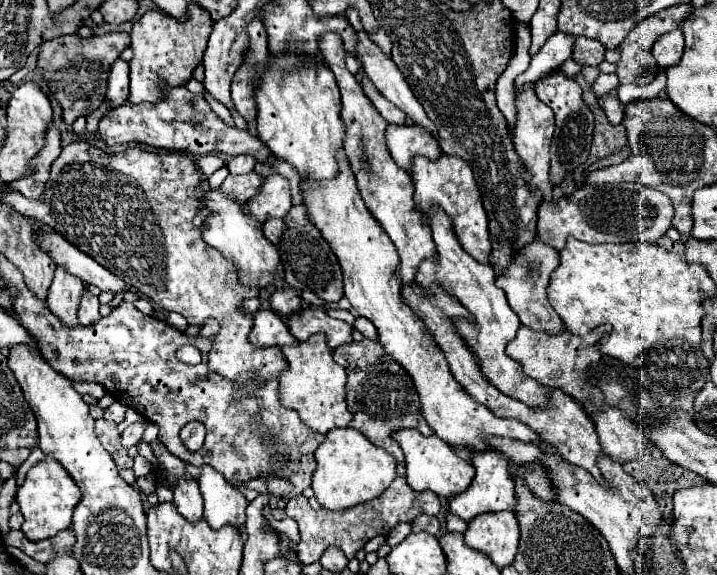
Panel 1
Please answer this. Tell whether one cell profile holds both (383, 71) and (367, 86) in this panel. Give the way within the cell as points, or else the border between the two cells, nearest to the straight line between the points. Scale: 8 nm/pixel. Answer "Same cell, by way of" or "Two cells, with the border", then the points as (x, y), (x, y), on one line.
Two cells, with the border (365, 77), (368, 77), (374, 83), (374, 86), (380, 91), (382, 96), (385, 96), (393, 105), (396, 105), (406, 113), (408, 122)

